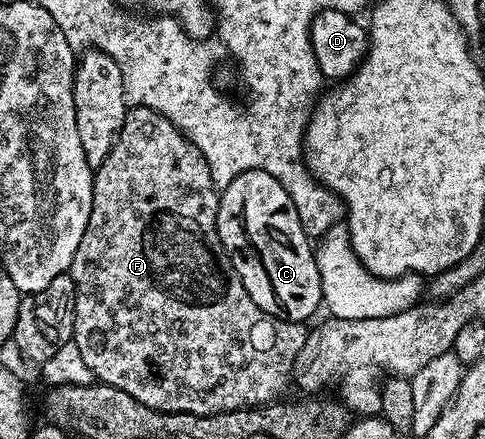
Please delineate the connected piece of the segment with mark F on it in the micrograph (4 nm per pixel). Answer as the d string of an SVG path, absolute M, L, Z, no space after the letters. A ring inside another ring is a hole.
M131 106L131 107L128 107L128 109L127 109L127 117L126 117L126 118L125 118L125 122L124 122L124 123L123 123L123 125L122 125L122 126L121 126L121 130L120 130L120 131L119 131L119 139L118 139L118 140L116 140L116 142L115 142L115 145L114 145L114 146L113 146L113 150L112 150L112 151L111 151L111 153L110 153L110 154L109 154L109 158L105 158L105 162L104 162L104 163L103 163L103 164L102 164L102 165L101 165L101 166L100 166L100 168L97 168L97 169L94 169L94 172L93 172L93 202L92 202L92 203L91 203L91 209L90 209L90 210L89 210L89 222L88 222L88 223L87 223L87 225L86 225L86 226L85 226L85 234L81 234L81 246L77 246L77 254L73 254L73 262L72 262L72 263L71 263L71 267L70 267L70 269L69 269L69 271L70 271L70 274L71 274L71 277L72 277L72 278L73 278L73 282L74 282L74 283L75 283L75 335L74 335L74 337L73 337L73 342L74 342L74 343L75 343L75 345L76 345L76 346L77 346L77 350L81 350L81 358L85 358L85 366L89 366L89 370L90 370L90 371L91 371L91 375L92 375L92 377L94 377L94 379L95 379L95 380L96 380L96 381L98 381L98 383L100 383L100 384L108 384L108 385L109 385L109 386L113 386L113 387L114 387L114 388L116 388L116 389L117 389L117 390L125 390L125 394L129 394L129 395L130 395L130 396L132 396L132 397L133 397L133 398L137 398L137 402L141 402L141 403L142 403L142 404L144 404L144 405L145 405L145 406L149 406L149 407L150 407L150 408L152 408L152 409L153 409L153 410L157 410L157 411L158 411L158 412L184 412L184 413L185 413L185 414L197 414L197 415L198 415L198 416L212 416L212 415L213 415L213 414L217 414L217 413L218 413L218 412L236 412L236 410L237 410L237 409L238 409L238 408L249 408L249 407L252 407L252 406L255 406L255 405L259 405L259 406L262 406L262 405L264 405L264 404L266 404L266 403L268 403L268 402L271 402L271 401L274 401L274 400L275 400L275 399L276 399L276 398L279 398L279 397L282 397L282 396L279 396L279 395L281 395L281 394L282 394L282 392L283 392L283 391L285 391L285 390L286 390L286 388L287 388L287 384L288 384L288 388L289 388L289 381L290 381L290 380L291 380L291 379L292 379L292 376L293 376L293 371L294 371L294 368L295 368L295 359L296 359L296 358L297 358L297 354L301 354L301 346L305 346L305 338L306 338L306 337L307 337L307 333L308 333L308 331L309 331L309 328L308 328L308 325L307 325L307 324L306 324L306 323L303 323L303 322L300 322L300 321L297 321L297 320L288 320L288 319L286 319L286 318L284 318L284 317L283 317L283 316L282 316L282 315L278 315L278 316L270 316L270 314L268 314L268 312L266 312L266 311L265 311L265 310L261 310L261 309L260 309L260 308L259 308L259 307L258 307L258 306L257 306L257 302L253 302L253 298L249 298L249 290L245 290L245 286L244 286L244 285L243 285L243 283L242 283L242 282L241 282L241 278L240 278L240 277L239 277L239 275L238 275L238 274L237 274L237 270L233 270L233 266L232 266L232 265L231 265L231 263L230 263L230 262L229 262L229 258L228 258L228 257L227 257L227 256L226 256L226 255L225 255L225 253L224 253L224 252L223 252L223 247L222 247L222 246L221 246L221 238L220 238L220 237L219 237L219 235L218 235L218 234L217 234L217 210L218 210L218 209L219 209L219 192L218 192L218 191L217 191L217 189L216 189L216 186L215 186L215 183L214 183L214 182L213 182L213 178L212 178L212 177L211 177L211 175L210 175L210 174L209 174L209 166L208 166L208 165L207 165L207 163L206 163L206 162L205 162L205 158L204 158L204 157L203 157L203 155L201 155L201 154L200 154L200 152L198 152L198 150L197 150L197 149L195 149L195 148L194 148L194 146L192 146L192 145L191 145L191 143L190 143L190 142L188 142L188 140L187 140L187 139L185 139L185 138L184 138L184 136L183 136L183 135L181 135L181 134L180 134L180 132L179 132L179 131L178 131L178 130L176 130L176 129L175 129L175 127L174 127L174 126L173 126L173 122L172 122L172 121L171 121L171 120L167 120L167 119L165 119L165 117L164 117L164 116L163 116L163 115L162 115L162 114L160 114L160 112L155 112L155 111L154 111L154 110L152 110L152 108L145 108L145 107L142 107L142 106ZM222 384L223 384L223 392L215 392L215 391L217 391L217 390L218 390L218 388L219 388L219 387L221 387L221 386L222 386Z

